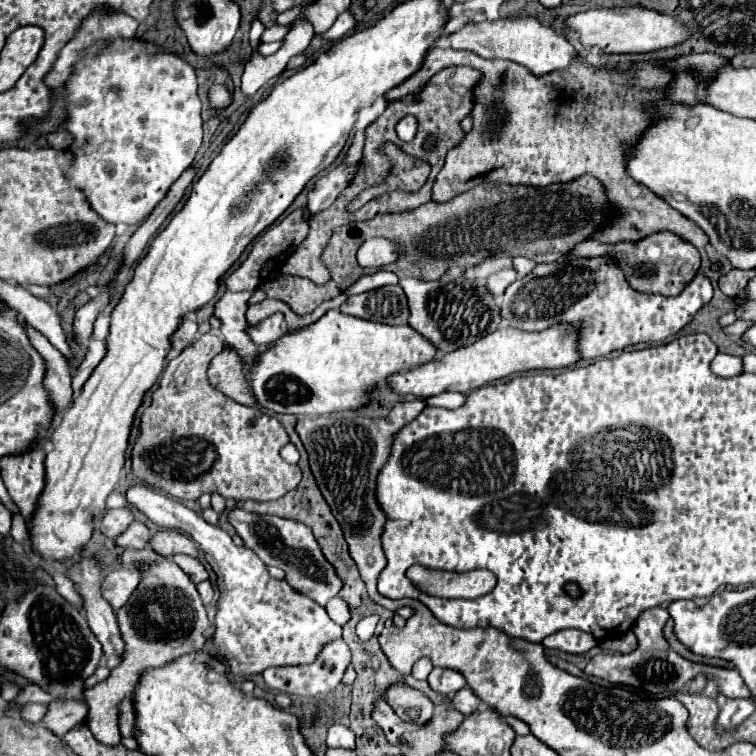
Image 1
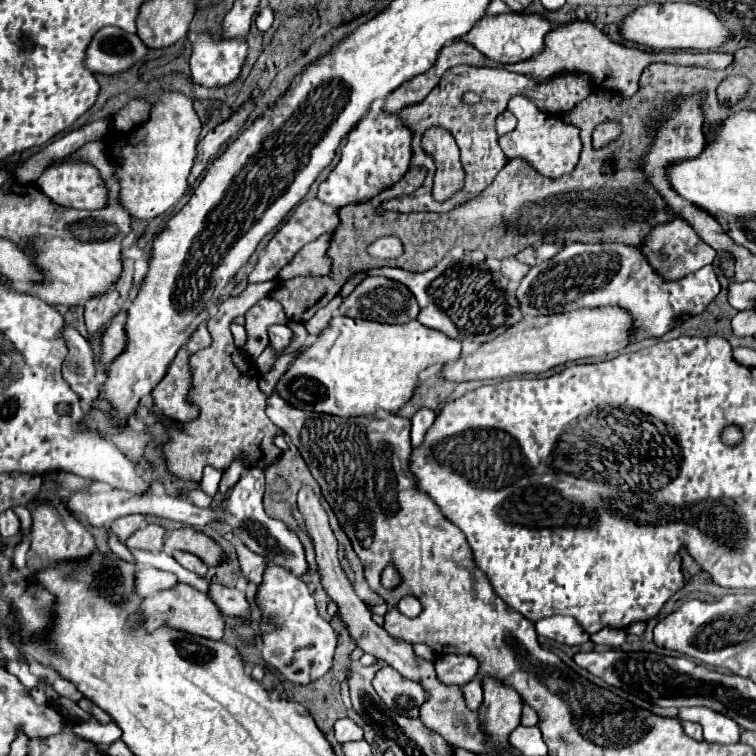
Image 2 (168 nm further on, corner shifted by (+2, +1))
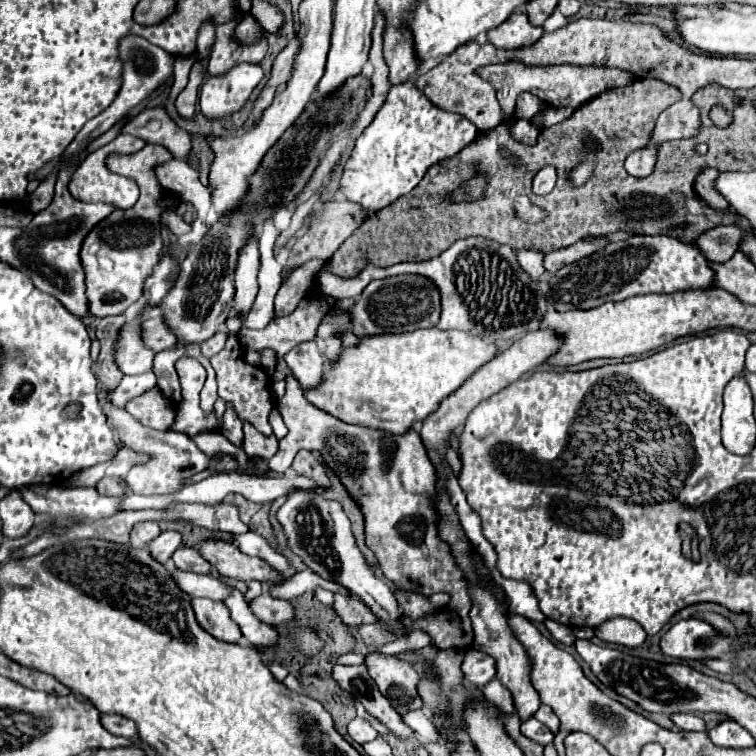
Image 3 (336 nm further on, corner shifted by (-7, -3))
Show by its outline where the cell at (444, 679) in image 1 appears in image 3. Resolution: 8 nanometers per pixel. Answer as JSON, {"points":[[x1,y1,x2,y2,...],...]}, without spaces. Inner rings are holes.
{"points":[[468,650,464,654,464,662,462,662,462,674,468,682,472,682,474,686,482,688,486,686,494,674,496,674,496,666,494,666,494,658,486,656,480,650]]}

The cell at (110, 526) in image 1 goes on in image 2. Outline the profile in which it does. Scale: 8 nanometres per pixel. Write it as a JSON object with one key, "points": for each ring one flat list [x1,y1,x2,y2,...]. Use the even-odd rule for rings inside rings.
{"points":[[131,514,131,516,123,516,123,518,117,518,113,524,111,524,111,530,119,536,121,542,125,542,133,532,137,532,139,528,143,528,147,522,145,522,145,516,141,514]]}

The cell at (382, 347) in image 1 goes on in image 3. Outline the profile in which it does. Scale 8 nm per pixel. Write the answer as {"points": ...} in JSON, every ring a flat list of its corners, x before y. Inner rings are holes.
{"points":[[436,326,404,334,360,336,356,346,344,348,336,360,324,362,322,382,318,388,306,388,304,398,344,422,404,434,414,420,432,414,448,394,494,356,496,345,490,336,442,331]]}

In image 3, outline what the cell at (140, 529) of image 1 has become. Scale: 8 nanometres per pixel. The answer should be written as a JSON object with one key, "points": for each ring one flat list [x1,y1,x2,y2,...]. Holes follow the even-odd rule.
{"points":[[162,532,158,538,154,538,150,544,148,544,148,550,150,550,150,556,158,562,166,562,174,550,180,546,182,538,178,532]]}

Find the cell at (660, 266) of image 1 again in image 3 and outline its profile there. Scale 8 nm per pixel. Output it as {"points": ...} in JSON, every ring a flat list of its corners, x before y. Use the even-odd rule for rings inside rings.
{"points":[[718,226,702,232,692,244,696,244,708,262,726,262,734,256,740,242,738,226]]}

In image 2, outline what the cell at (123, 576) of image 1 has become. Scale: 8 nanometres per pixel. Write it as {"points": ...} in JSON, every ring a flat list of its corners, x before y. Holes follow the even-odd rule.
{"points":[[137,568,135,588,137,588,137,594,143,598,153,596,155,592,161,592,161,590,169,590,173,588,173,584,179,584,179,580,171,572,163,572,157,568]]}

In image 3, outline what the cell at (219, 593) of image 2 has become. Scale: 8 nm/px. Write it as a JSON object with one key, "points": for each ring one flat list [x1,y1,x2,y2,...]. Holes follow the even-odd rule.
{"points":[[262,592,248,606,254,612,254,616,266,624,282,624,282,622,290,622,294,618,292,604,288,600,272,598,268,592]]}

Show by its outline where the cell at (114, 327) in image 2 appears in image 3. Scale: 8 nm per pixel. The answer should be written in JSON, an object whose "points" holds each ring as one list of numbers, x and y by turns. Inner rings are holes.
{"points":[[158,312,156,318,144,318,142,320,142,342,152,352,162,352,168,348,174,348,174,334,166,330,166,324,162,320,162,314]]}

